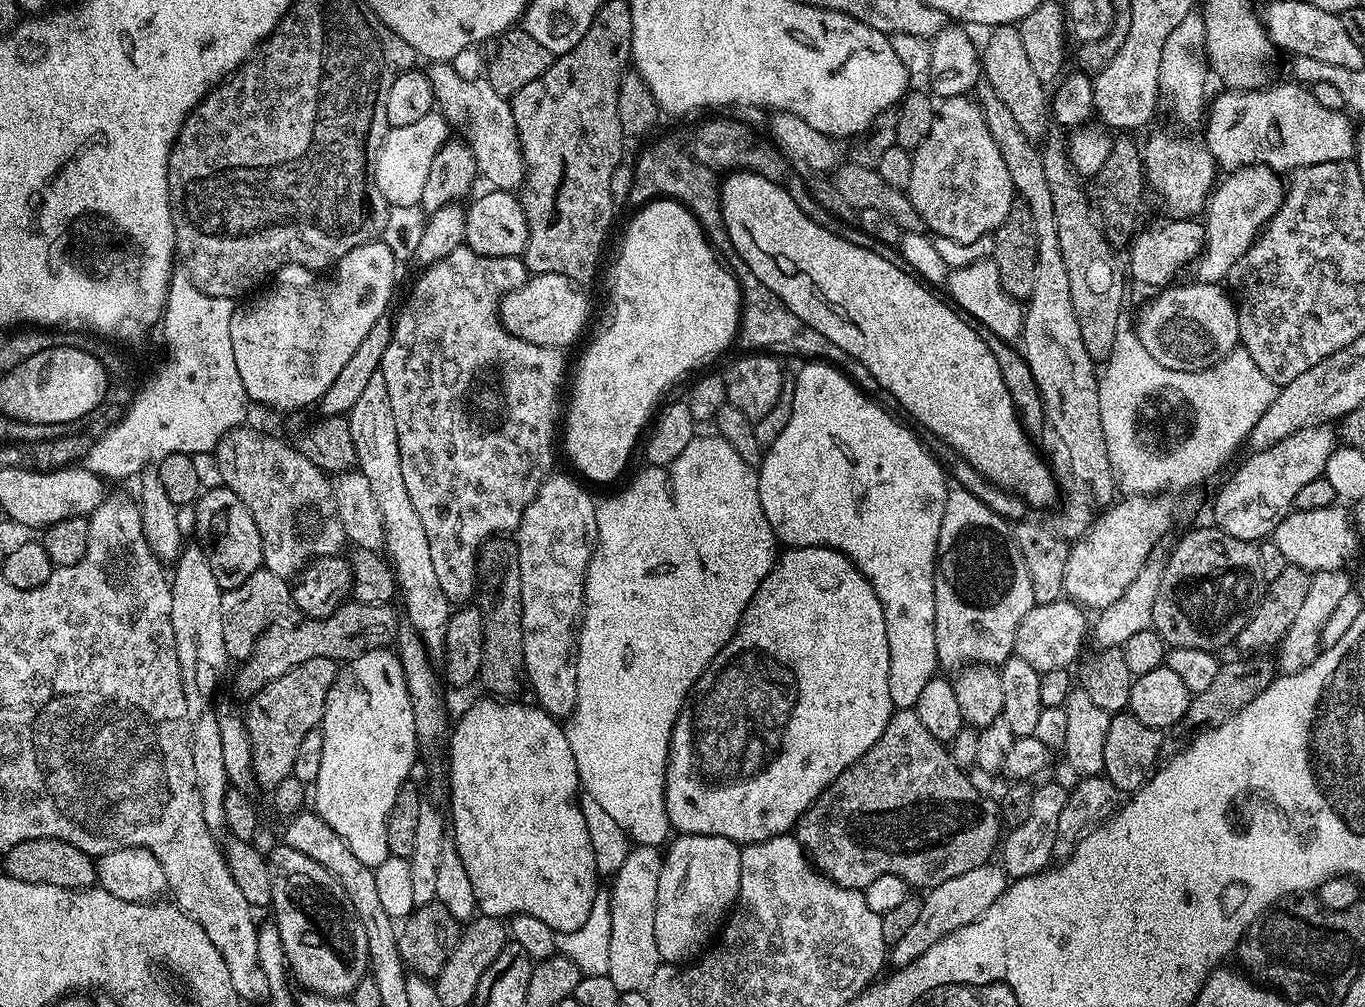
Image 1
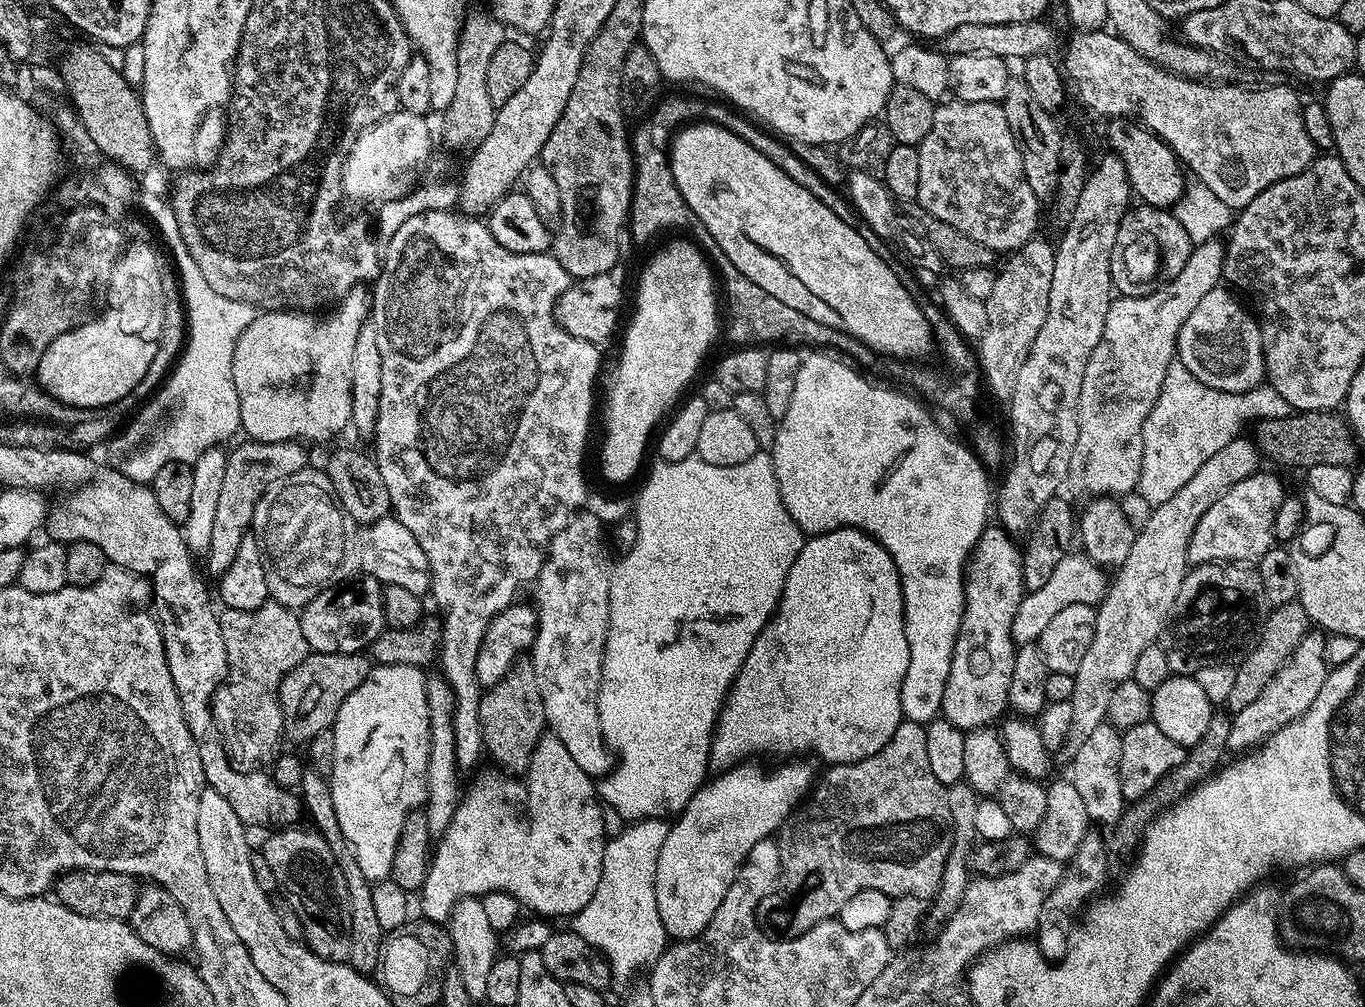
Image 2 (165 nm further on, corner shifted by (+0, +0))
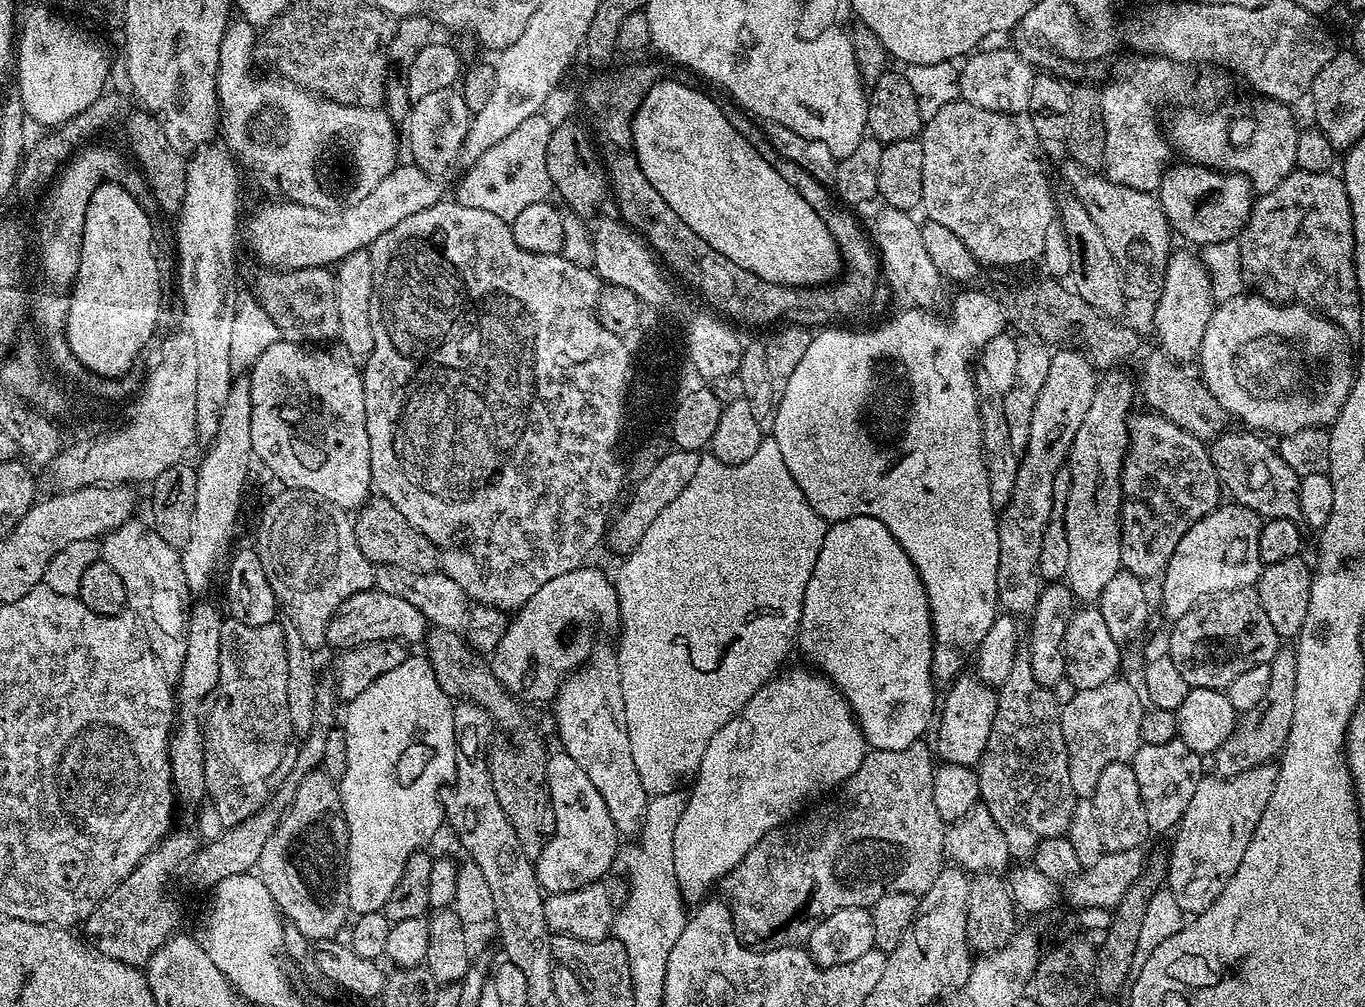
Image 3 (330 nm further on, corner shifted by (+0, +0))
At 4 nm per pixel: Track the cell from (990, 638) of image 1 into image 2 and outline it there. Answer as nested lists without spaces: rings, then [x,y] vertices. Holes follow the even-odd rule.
[[[999,526],[985,527],[964,567],[964,613],[940,707],[943,719],[962,730],[987,728],[1008,708],[1010,674],[1014,674],[1017,650],[1012,643],[1012,623],[1026,591],[1020,565],[1022,552],[1012,540]]]

